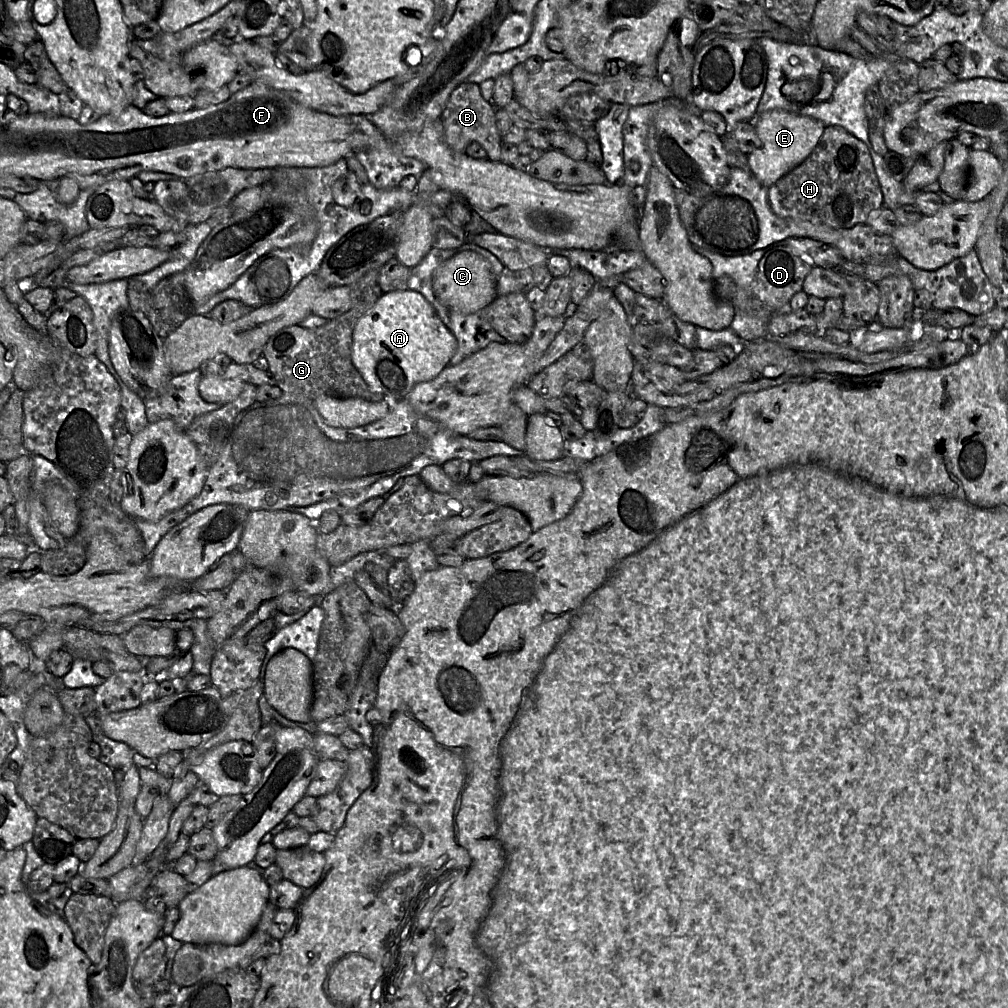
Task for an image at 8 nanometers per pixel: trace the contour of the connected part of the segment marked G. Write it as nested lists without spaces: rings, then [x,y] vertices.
[[[372,269],[350,286],[352,306],[345,313],[323,326],[306,329],[299,325],[285,327],[273,335],[262,355],[268,360],[269,371],[283,393],[301,394],[314,400],[321,394],[337,398],[361,398],[380,402],[386,397],[366,384],[352,362],[353,330],[357,321],[373,307],[383,294],[379,285],[380,269]]]

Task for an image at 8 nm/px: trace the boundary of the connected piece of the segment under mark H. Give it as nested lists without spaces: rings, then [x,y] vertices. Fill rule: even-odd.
[[[826,126],[811,154],[768,187],[768,202],[779,217],[848,229],[865,224],[873,210],[883,207],[883,194],[864,142],[840,126]]]

